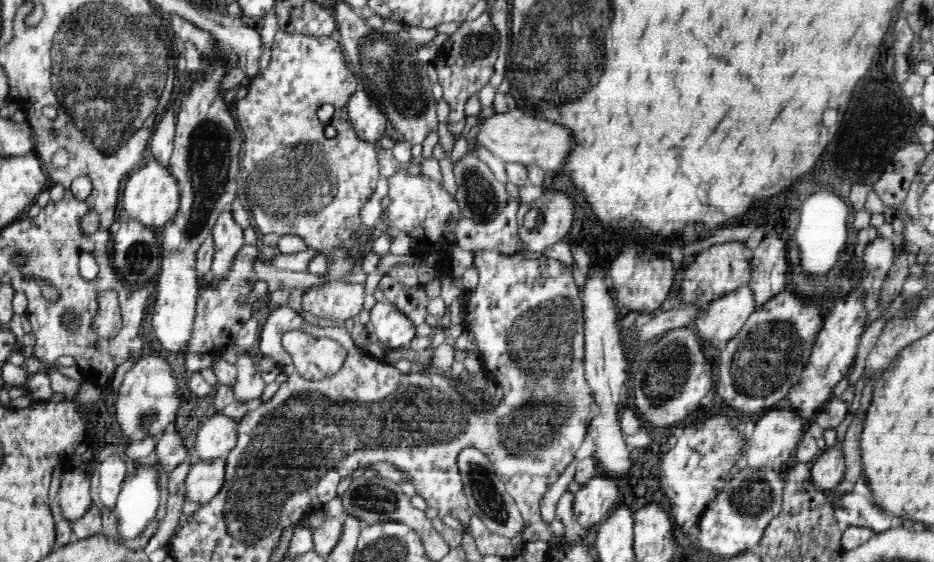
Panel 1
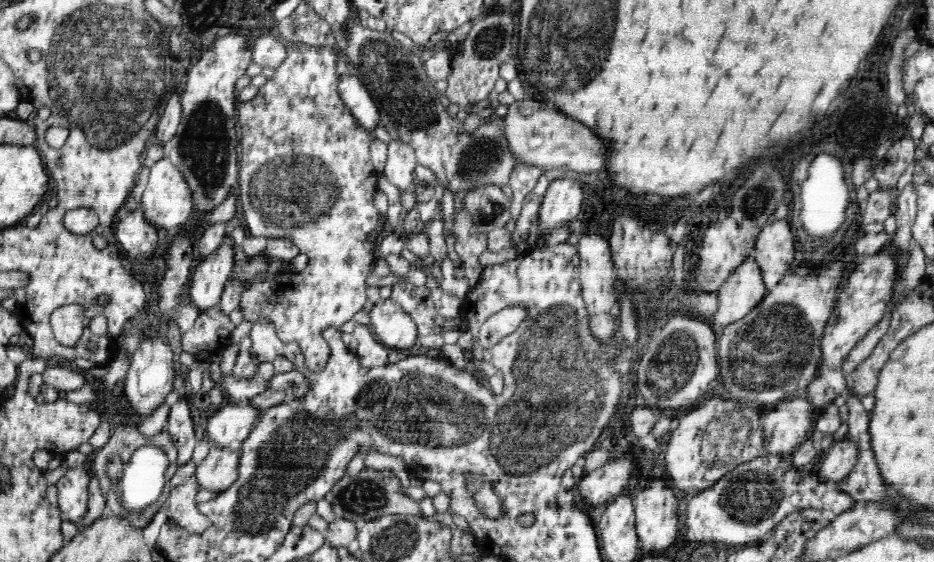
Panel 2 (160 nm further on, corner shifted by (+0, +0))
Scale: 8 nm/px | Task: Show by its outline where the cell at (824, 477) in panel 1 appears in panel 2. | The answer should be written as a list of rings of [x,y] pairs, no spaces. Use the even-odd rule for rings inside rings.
[[[850,437],[836,441],[827,450],[819,469],[819,477],[837,483],[848,476],[858,460],[858,447]]]

